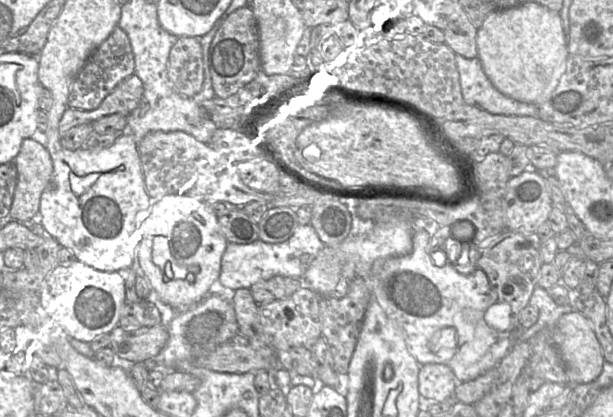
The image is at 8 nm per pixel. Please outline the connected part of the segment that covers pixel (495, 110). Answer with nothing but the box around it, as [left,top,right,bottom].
[455,54,539,117]

